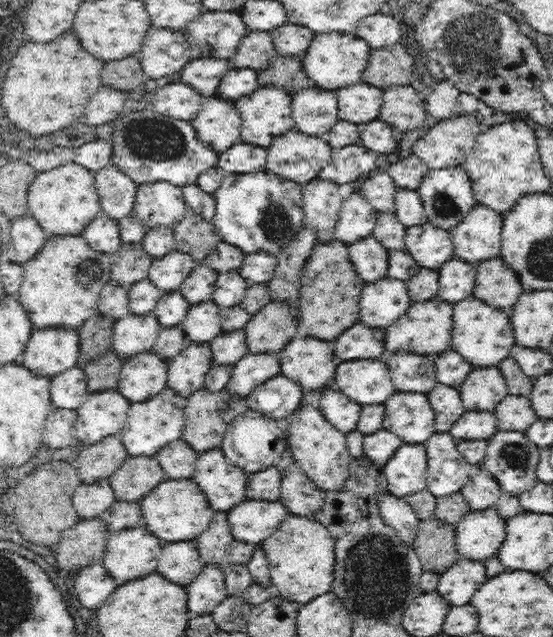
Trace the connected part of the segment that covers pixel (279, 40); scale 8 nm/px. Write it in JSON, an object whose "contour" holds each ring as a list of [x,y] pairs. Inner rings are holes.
{"contour":[[[288,22],[271,30],[270,34],[278,57],[282,58],[303,57],[315,36],[309,28]]]}

